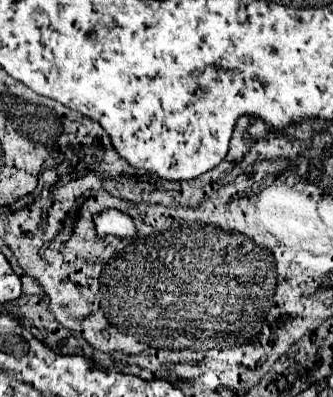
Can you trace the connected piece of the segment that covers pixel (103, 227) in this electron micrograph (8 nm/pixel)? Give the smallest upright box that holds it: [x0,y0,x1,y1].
[94,209,138,237]

